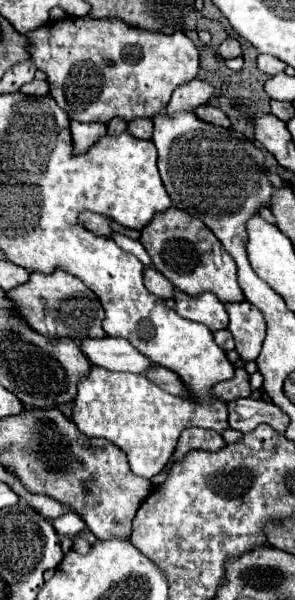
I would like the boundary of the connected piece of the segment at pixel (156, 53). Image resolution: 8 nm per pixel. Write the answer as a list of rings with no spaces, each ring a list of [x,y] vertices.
[[[67,16],[63,20],[49,20],[45,26],[27,34],[29,54],[33,64],[47,74],[51,86],[51,98],[63,108],[71,120],[79,122],[109,122],[113,118],[153,118],[163,106],[167,106],[173,90],[197,76],[199,50],[181,32],[163,34],[133,28],[121,20],[95,20],[91,16]]]

